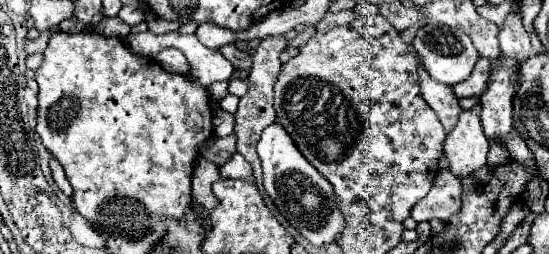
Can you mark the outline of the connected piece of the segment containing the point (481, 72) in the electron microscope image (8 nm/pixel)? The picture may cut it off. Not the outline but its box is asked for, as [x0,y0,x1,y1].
[452,59,490,97]

